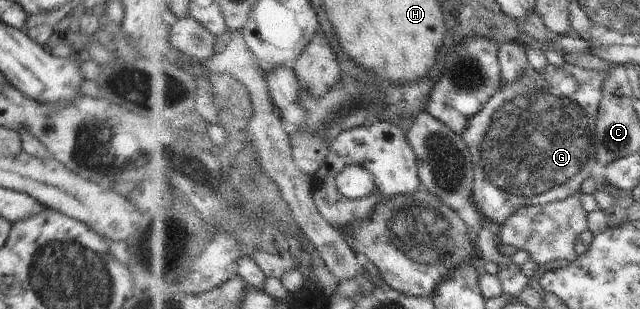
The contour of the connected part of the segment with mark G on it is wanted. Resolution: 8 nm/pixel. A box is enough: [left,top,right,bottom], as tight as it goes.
[464,63,611,226]

